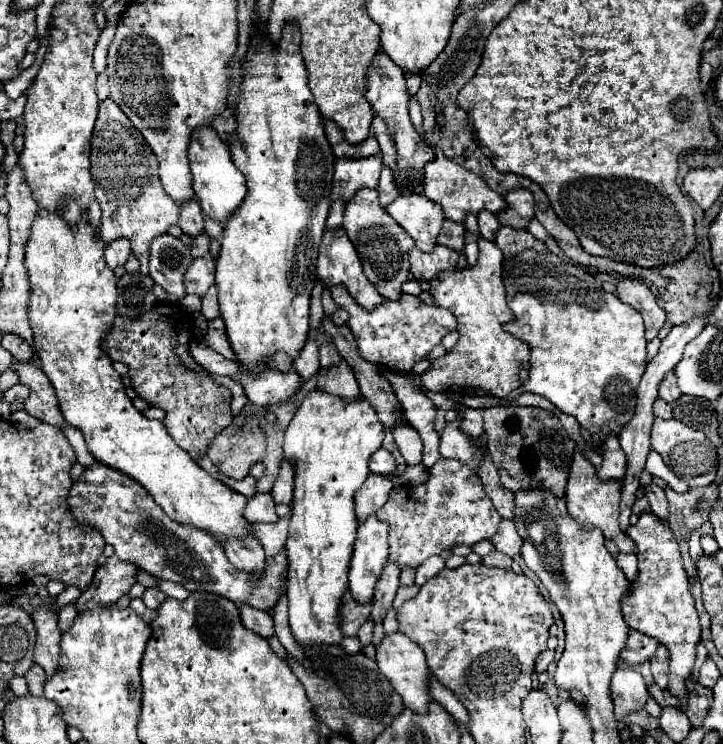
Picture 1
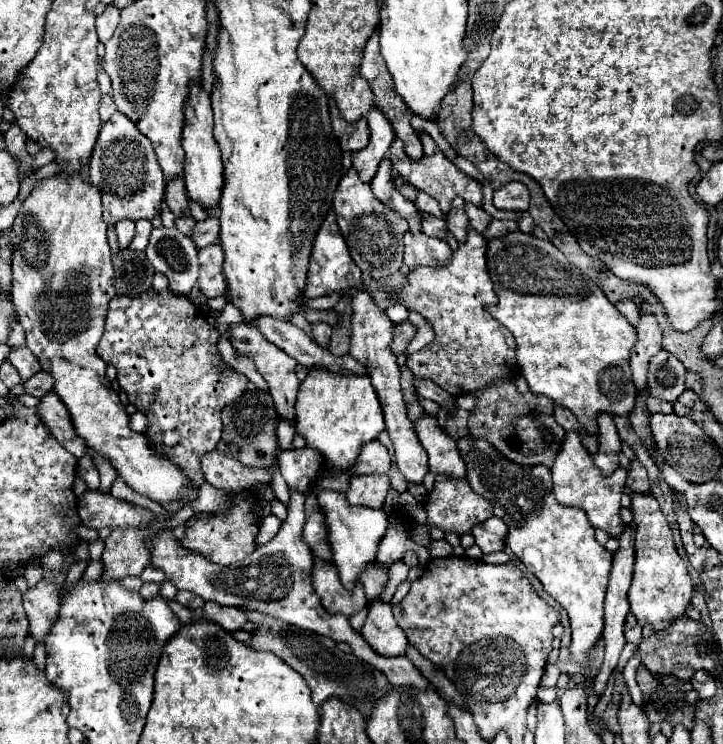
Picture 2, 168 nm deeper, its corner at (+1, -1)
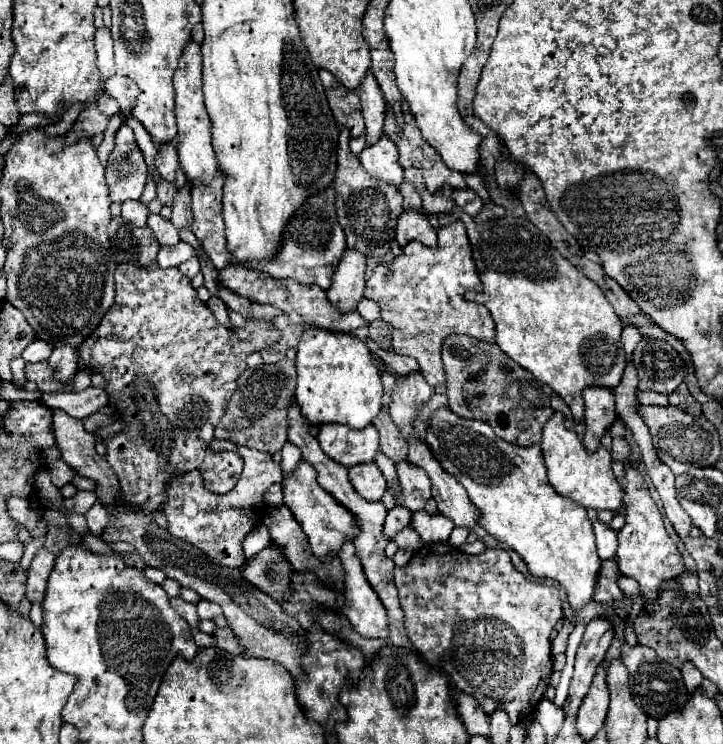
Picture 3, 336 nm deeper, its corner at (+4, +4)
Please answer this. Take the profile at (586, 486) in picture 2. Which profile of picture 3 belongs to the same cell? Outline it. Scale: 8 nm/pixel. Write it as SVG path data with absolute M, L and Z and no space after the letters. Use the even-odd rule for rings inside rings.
M554 412L550 422L542 428L542 440L540 448L544 454L544 462L548 468L548 480L552 488L562 494L572 498L584 508L594 508L594 510L612 510L616 512L622 506L622 486L618 484L616 476L612 474L612 458L610 452L600 446L594 452L588 452L582 444L582 440L576 436L576 432L568 430L564 426L564 416L560 412Z

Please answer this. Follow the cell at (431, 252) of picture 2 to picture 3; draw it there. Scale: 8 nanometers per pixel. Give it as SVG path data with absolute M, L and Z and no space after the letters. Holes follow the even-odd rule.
M404 210L396 224L396 242L404 246L410 240L418 240L426 246L436 246L436 230L432 228L428 214L418 210Z

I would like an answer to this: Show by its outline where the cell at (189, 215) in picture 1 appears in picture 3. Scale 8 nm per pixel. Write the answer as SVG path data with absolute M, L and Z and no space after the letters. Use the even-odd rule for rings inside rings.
M174 142L158 146L158 154L154 158L154 164L156 164L162 178L174 180L174 174L176 174L176 168L178 168L178 154L176 154Z

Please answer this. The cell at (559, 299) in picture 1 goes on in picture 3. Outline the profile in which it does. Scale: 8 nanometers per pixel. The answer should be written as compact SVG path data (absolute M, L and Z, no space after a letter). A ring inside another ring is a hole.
M464 212L462 222L468 230L474 264L484 286L482 292L466 294L466 300L474 300L488 308L496 324L494 342L500 346L500 350L522 368L532 372L536 380L560 394L570 406L572 418L580 422L584 418L582 390L588 386L616 388L624 374L626 358L620 344L620 332L624 324L608 304L602 290L578 268L574 268L530 220L504 216L478 224Z

